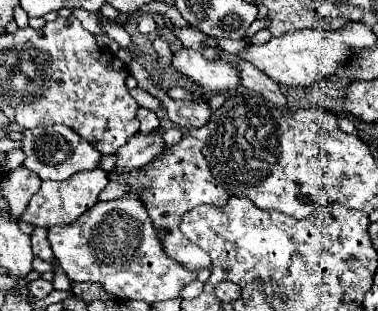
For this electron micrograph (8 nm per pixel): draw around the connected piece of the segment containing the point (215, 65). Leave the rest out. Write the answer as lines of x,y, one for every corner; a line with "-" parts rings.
182,48
174,54
172,68
212,94
234,94
242,86
240,70
222,58
208,60
202,52

